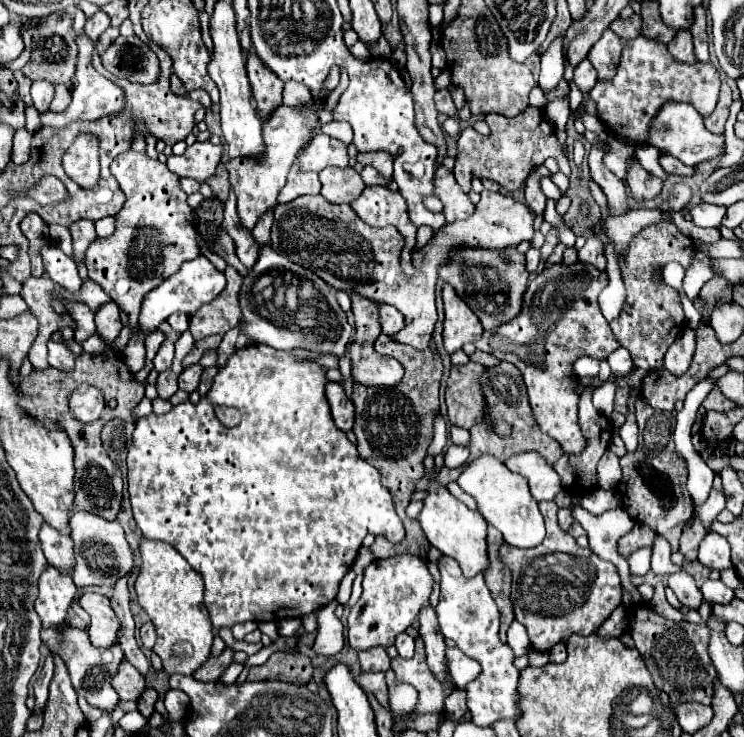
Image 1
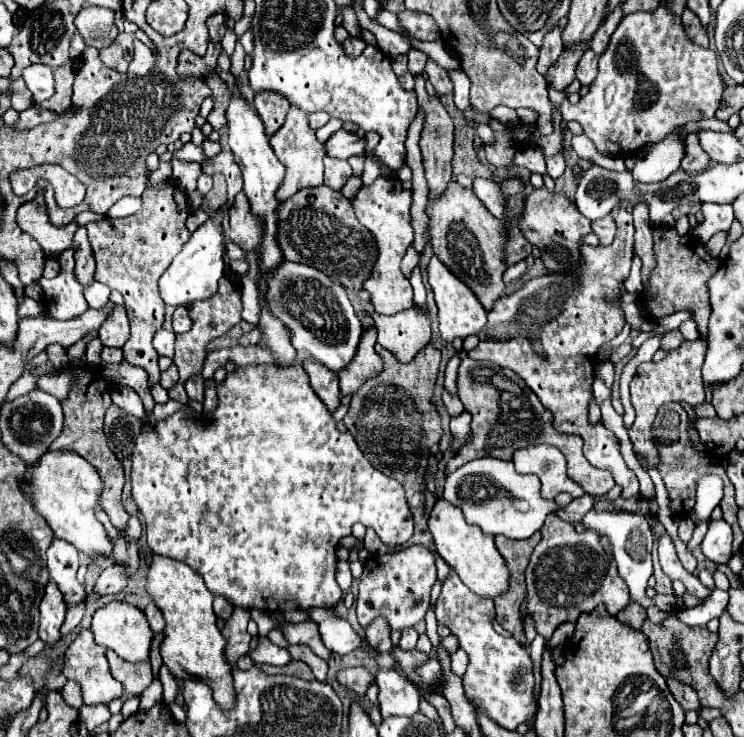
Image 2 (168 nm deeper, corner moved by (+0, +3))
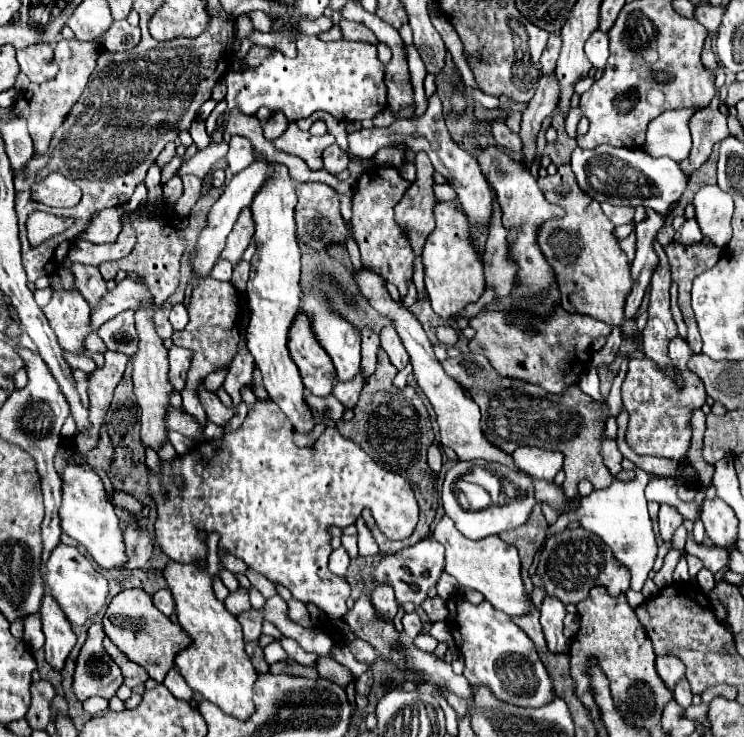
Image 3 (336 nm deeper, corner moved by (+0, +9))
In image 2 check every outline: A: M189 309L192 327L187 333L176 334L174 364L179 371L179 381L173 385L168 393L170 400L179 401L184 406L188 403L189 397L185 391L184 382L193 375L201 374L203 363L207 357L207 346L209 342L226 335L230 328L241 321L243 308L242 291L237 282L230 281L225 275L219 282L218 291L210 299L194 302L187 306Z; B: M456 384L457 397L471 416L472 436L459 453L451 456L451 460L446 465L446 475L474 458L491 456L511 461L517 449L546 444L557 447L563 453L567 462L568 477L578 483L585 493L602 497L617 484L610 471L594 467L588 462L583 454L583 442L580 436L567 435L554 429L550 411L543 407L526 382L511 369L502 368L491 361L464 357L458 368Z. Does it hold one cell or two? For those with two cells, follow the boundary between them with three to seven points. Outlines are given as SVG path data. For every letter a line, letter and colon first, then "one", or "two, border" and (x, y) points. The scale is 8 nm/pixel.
A: one
B: one

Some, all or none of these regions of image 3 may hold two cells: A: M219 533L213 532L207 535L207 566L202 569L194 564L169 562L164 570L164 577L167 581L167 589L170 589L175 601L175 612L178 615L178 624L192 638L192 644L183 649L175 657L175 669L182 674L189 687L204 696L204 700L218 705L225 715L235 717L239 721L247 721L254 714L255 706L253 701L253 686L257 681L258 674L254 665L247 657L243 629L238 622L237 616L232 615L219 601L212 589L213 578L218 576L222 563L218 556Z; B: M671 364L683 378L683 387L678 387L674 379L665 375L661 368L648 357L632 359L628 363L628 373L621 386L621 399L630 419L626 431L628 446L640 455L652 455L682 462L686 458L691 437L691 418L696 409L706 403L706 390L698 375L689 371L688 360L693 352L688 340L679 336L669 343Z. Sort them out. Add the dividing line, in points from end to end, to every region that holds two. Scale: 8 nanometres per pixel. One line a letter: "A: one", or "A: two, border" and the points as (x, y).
A: one
B: one

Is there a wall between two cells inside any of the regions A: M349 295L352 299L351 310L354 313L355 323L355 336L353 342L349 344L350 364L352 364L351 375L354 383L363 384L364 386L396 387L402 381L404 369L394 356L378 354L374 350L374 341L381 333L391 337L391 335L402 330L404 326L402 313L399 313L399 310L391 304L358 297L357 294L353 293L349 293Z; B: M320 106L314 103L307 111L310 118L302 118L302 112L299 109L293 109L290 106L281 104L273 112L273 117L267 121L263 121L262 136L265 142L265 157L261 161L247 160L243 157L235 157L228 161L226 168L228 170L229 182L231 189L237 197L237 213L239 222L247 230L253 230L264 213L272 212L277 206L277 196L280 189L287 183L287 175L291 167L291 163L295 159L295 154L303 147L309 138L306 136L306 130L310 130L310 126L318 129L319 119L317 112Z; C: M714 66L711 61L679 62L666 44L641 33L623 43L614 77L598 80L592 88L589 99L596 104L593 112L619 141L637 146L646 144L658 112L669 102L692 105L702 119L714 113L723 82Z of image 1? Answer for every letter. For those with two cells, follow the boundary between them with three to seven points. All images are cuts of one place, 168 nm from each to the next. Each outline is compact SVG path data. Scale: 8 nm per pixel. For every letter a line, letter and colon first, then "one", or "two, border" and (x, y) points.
A: two, border (377, 301), (377, 315), (381, 332)
B: one
C: one

